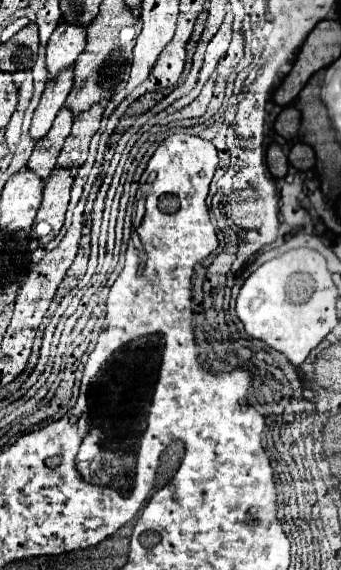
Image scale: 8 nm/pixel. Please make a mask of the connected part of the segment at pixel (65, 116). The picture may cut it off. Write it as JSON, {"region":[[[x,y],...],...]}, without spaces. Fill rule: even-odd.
{"region":[[[62,107],[52,129],[48,131],[48,135],[36,143],[36,147],[30,155],[30,161],[28,161],[28,169],[38,173],[42,179],[46,179],[52,173],[52,169],[56,167],[56,159],[60,155],[60,149],[62,149],[66,137],[70,135],[72,119],[74,119],[72,111]]]}

